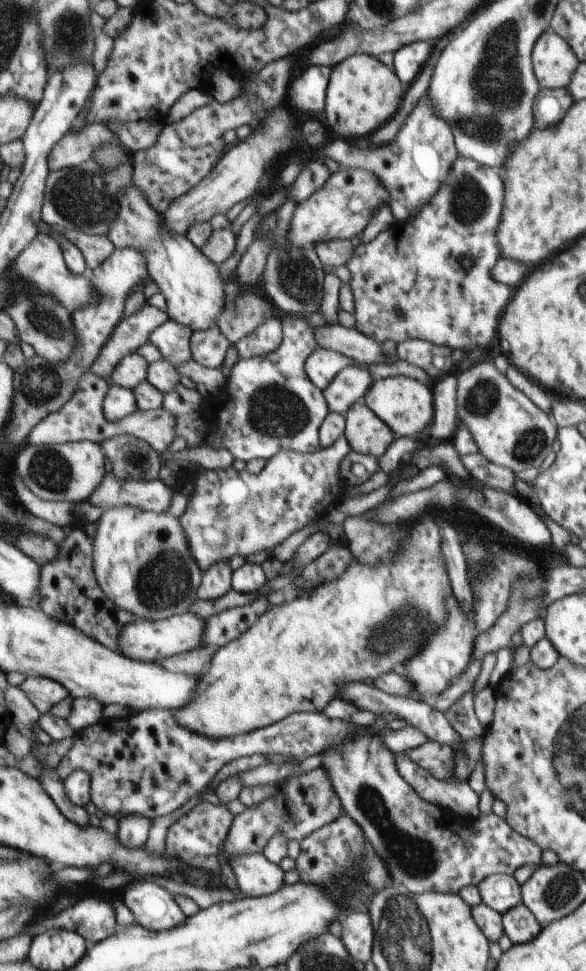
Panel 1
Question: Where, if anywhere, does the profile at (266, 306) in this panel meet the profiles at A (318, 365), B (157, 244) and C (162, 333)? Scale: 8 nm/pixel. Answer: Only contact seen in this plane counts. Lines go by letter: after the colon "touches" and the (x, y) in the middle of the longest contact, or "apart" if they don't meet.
A: apart
B: touches (226, 301)
C: apart

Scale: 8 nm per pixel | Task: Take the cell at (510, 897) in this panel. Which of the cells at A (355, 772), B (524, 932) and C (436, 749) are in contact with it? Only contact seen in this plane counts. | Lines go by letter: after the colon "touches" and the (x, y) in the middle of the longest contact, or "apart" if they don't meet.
A: touches (493, 874)
B: touches (510, 907)
C: apart

